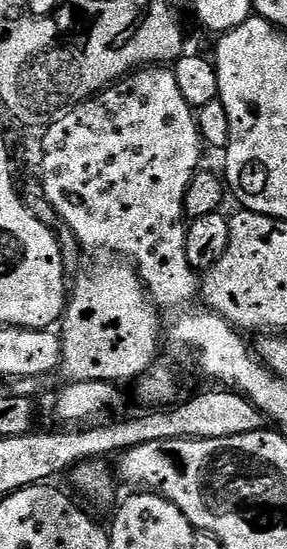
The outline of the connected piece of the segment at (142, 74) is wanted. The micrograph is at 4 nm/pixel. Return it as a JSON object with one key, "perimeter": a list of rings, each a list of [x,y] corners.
{"perimeter":[[[140,68],[119,79],[114,86],[108,86],[106,90],[74,106],[60,118],[56,118],[50,126],[42,131],[43,143],[43,198],[59,213],[59,218],[75,233],[75,238],[87,250],[112,250],[115,254],[128,254],[130,261],[139,272],[139,278],[147,287],[147,293],[154,299],[156,306],[167,310],[183,310],[194,298],[201,294],[201,278],[196,271],[191,269],[191,261],[185,248],[189,219],[185,212],[185,192],[189,192],[189,186],[195,179],[195,175],[201,169],[199,161],[203,158],[205,143],[199,134],[197,114],[178,87],[177,76],[171,68]]]}

